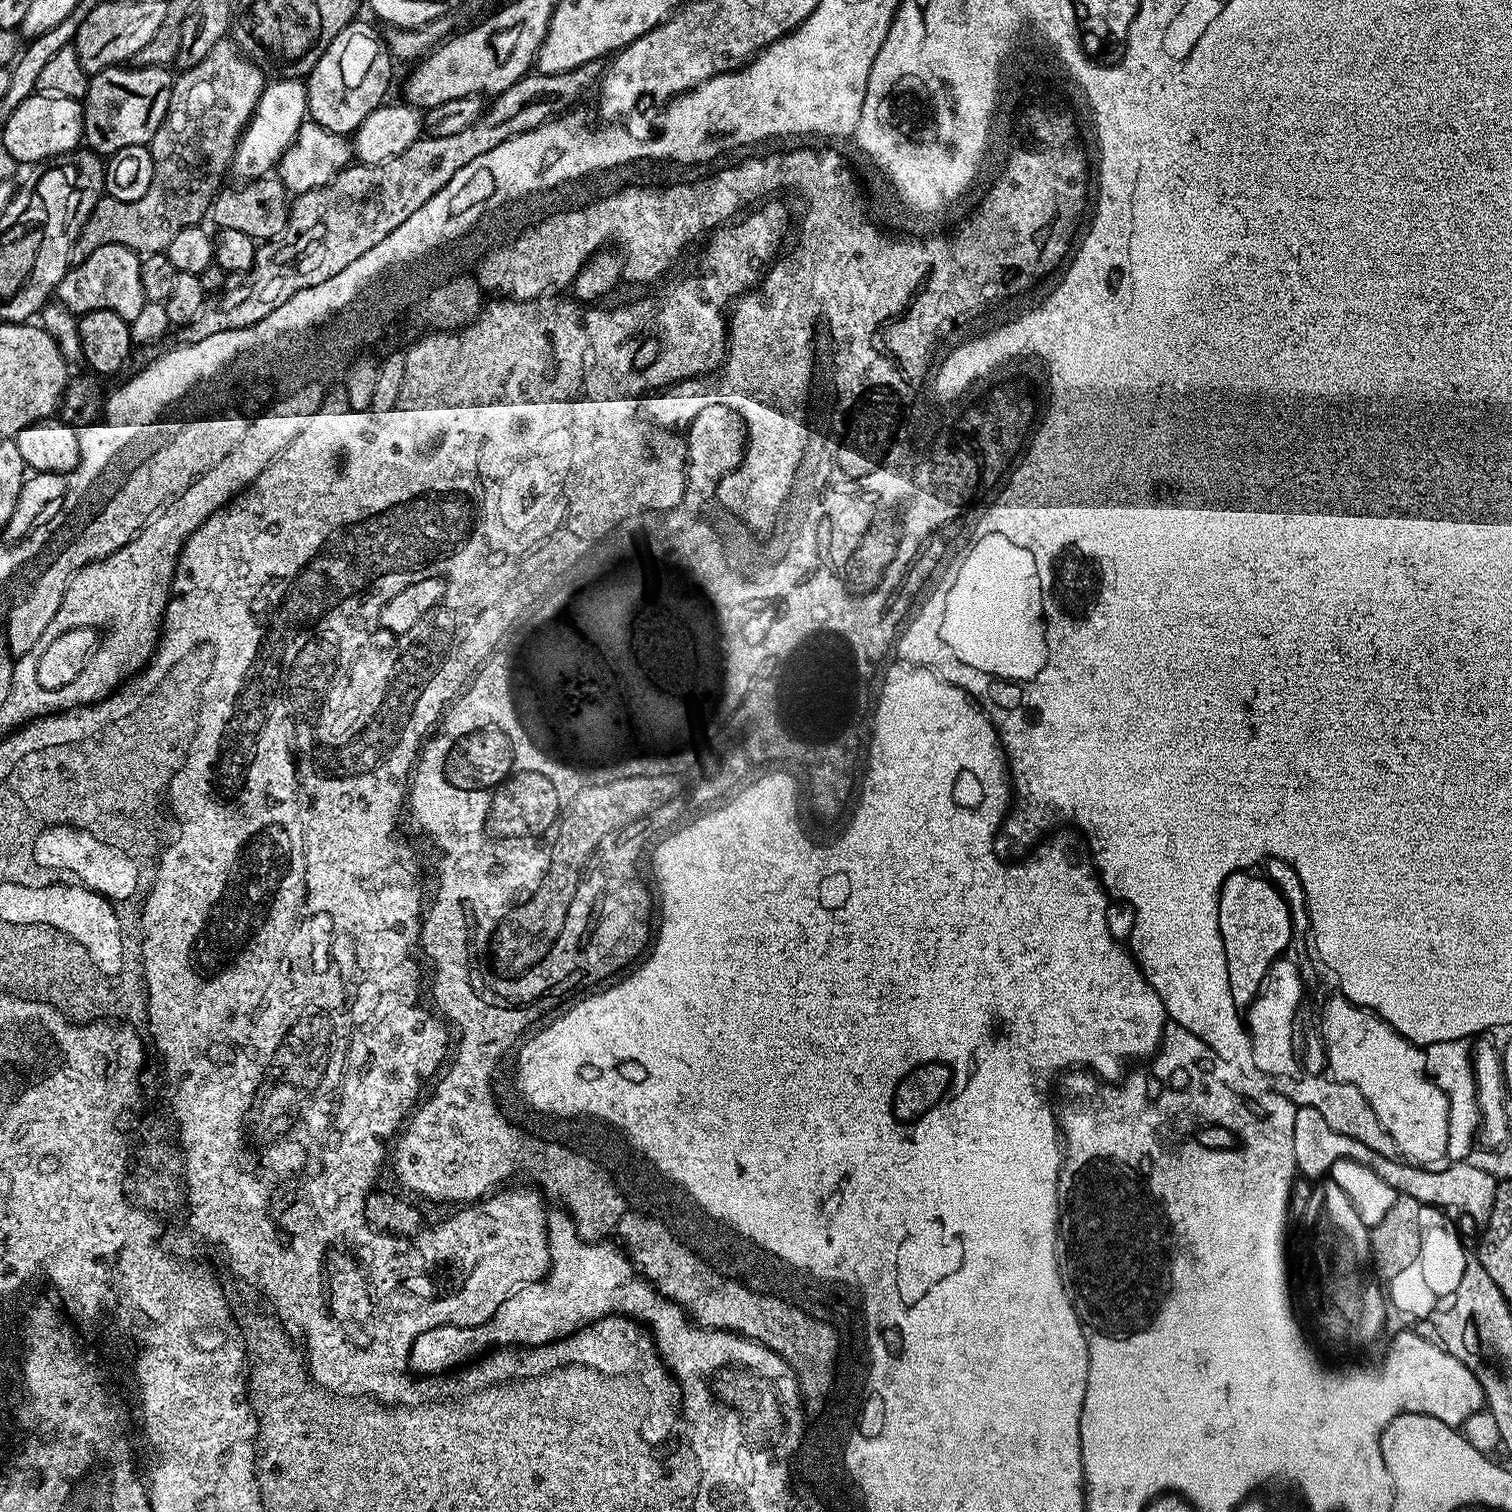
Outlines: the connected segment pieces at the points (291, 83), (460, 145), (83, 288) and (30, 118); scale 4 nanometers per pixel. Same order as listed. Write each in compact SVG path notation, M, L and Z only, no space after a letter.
M276 78L265 87L262 98L258 102L256 112L252 115L252 120L248 127L244 129L244 135L240 137L240 145L236 147L236 153L232 159L230 169L231 175L237 176L237 181L247 182L249 180L258 180L269 175L268 172L279 165L282 154L294 142L298 130L308 116L308 90L299 79L296 78Z
M591 60L569 72L562 74L529 74L523 76L514 86L502 90L491 97L484 112L466 130L458 134L450 134L450 138L438 138L425 135L415 140L402 154L384 164L353 163L338 173L324 188L315 188L309 192L301 192L291 201L288 214L288 225L275 240L261 243L256 250L254 266L249 272L239 277L237 284L229 283L224 291L215 297L216 300L207 305L205 311L190 324L179 329L181 345L202 342L202 338L210 338L210 334L222 334L222 330L238 330L246 326L254 326L258 322L268 320L287 300L294 297L298 290L306 290L310 286L318 286L318 282L326 282L338 270L346 270L354 258L362 258L366 250L378 246L382 238L386 238L402 222L412 218L416 210L422 208L426 201L438 194L458 170L462 170L468 162L474 161L482 154L502 146L511 136L521 136L524 132L534 130L548 121L557 119L567 113L594 85L606 71L605 65L598 60Z
M111 244L98 246L90 258L80 264L72 264L68 273L57 286L54 296L59 303L65 304L71 312L83 314L94 310L110 310L123 320L131 322L138 318L146 303L142 290L141 257L126 246Z
M33 94L26 98L26 102L22 102L22 106L18 106L18 110L14 110L14 114L10 114L8 121L2 125L2 132L2 143L6 150L10 150L17 165L39 165L81 147L84 139L83 103L70 98Z

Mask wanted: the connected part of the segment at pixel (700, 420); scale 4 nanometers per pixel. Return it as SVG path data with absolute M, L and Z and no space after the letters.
M710 403L691 421L685 435L687 436L684 451L692 456L692 488L688 490L688 496L696 496L698 503L701 502L700 496L708 496L708 492L716 492L717 482L741 464L747 444L747 428L744 420L734 410L722 406L721 403Z

